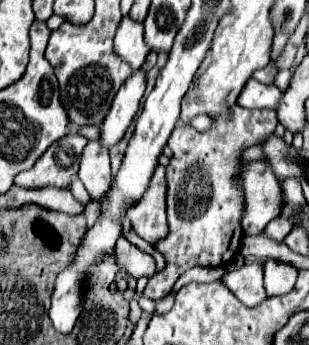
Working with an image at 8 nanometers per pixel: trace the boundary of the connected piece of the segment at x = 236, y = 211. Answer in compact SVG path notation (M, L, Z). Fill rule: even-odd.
M232 106L232 120L216 118L208 132L198 132L192 126L178 124L168 140L174 152L166 168L168 174L168 238L158 240L154 246L164 256L166 266L158 270L146 284L142 296L162 298L174 282L194 266L222 266L240 248L238 228L244 198L240 188L232 184L236 166L240 164L242 148L254 146L274 132L274 110L246 110Z

